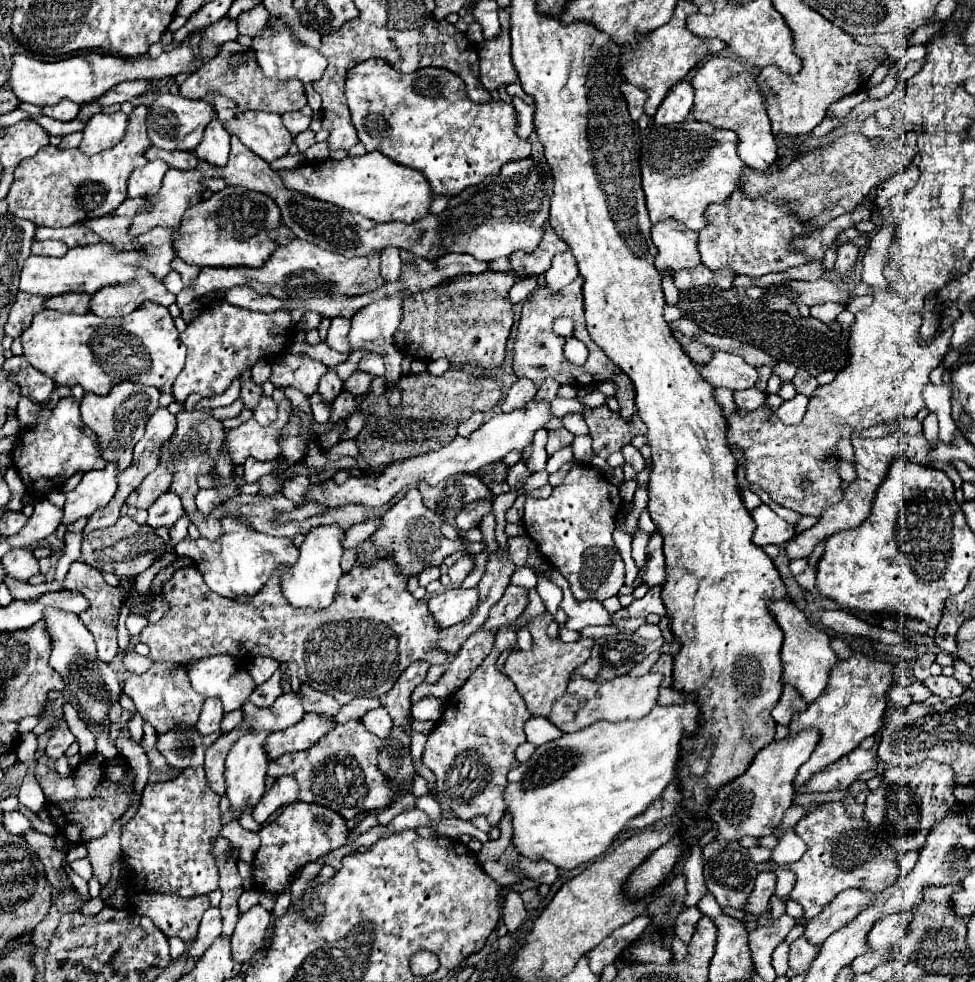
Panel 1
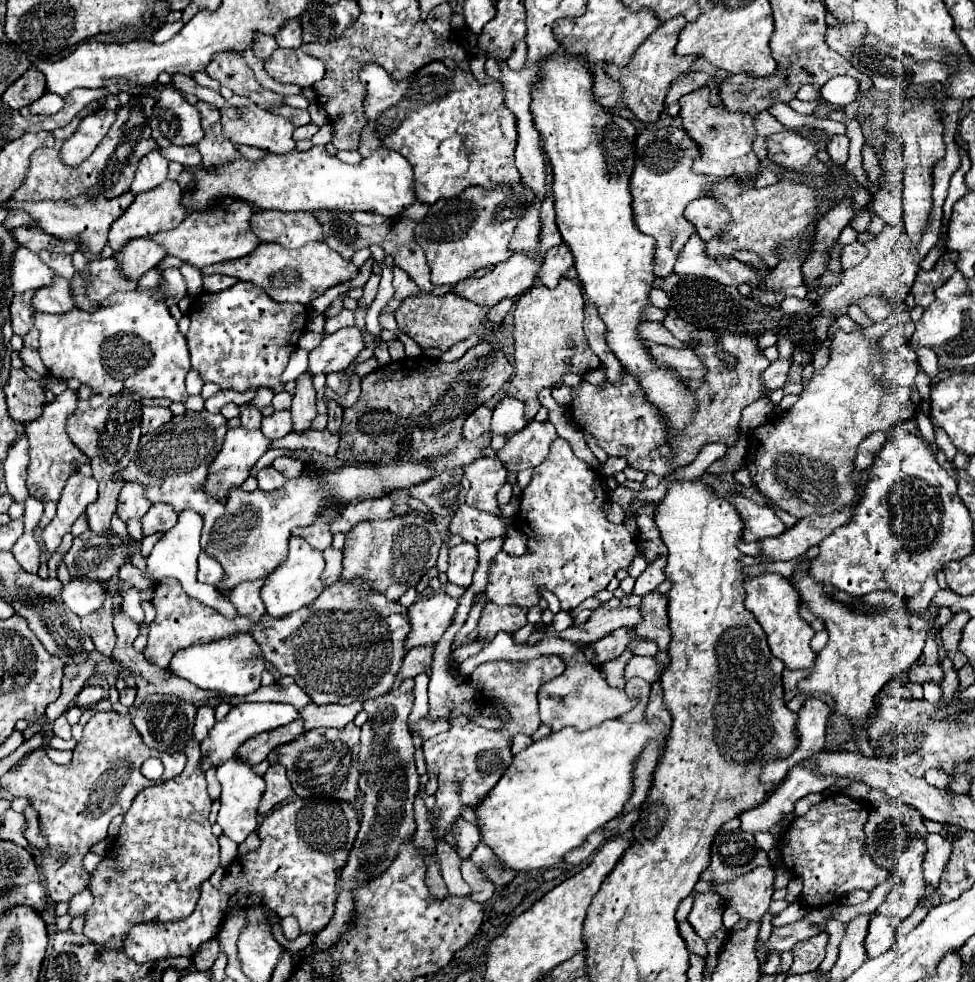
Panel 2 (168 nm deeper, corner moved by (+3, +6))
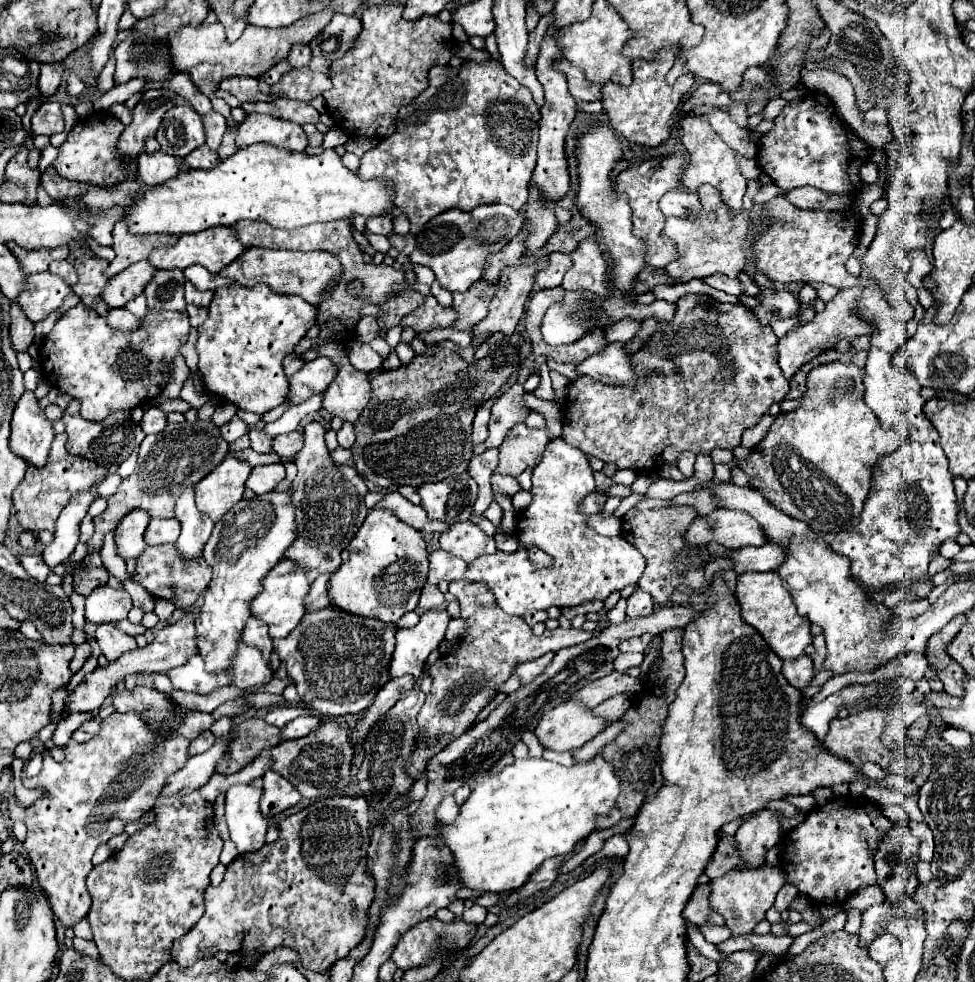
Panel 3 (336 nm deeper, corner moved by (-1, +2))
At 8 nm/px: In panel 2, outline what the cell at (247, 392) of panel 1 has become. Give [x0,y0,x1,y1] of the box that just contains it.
[240,406,262,428]

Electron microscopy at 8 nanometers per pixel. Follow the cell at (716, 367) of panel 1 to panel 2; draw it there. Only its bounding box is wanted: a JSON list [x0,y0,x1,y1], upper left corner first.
[648,342,708,380]

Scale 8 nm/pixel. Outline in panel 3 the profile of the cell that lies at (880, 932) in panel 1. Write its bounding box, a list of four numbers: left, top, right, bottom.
[868,934,900,964]

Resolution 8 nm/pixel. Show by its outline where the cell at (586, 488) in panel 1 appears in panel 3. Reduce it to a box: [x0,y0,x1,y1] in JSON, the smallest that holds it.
[464,438,644,616]

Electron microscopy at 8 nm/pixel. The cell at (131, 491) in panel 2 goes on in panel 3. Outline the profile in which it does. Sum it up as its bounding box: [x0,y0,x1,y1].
[114,510,148,560]

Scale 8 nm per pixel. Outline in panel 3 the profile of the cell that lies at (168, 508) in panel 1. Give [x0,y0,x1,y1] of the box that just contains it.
[144,518,180,546]

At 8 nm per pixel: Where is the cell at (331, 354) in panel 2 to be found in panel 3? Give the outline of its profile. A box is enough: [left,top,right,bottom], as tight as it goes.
[286,358,336,404]

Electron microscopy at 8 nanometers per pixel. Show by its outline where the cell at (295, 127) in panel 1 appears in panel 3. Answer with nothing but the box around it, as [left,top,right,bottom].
[240,98,320,126]

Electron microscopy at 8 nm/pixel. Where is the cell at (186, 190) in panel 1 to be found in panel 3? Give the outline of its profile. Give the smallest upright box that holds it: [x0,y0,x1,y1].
[104,220,178,278]

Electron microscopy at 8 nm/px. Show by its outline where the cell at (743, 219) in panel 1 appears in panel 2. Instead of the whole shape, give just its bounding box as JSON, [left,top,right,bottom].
[684,196,730,242]

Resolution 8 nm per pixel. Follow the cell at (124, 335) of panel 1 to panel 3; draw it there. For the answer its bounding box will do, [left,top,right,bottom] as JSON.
[40,304,190,420]

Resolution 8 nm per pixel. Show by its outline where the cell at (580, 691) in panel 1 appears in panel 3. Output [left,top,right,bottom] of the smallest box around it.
[534,702,604,752]

